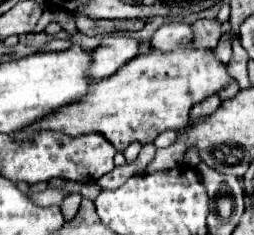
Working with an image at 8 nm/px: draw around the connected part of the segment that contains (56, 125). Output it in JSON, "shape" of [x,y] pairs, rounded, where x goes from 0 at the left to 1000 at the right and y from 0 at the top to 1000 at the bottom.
{"shape":[[[717,196],[669,221],[638,221],[638,213],[591,213],[567,230],[543,230],[543,247],[512,255],[496,281],[480,281],[480,298],[465,298],[457,315],[425,323],[417,340],[378,349],[354,374],[354,400],[339,400],[339,417],[323,417],[323,434],[307,434],[307,451],[268,451],[260,468],[228,468],[228,485],[205,485],[205,502],[165,502],[142,536],[110,536],[102,553],[71,562],[63,587],[118,587],[126,562],[142,553],[244,553],[276,579],[307,579],[307,570],[346,570],[346,562],[394,562],[409,570],[465,647],[488,647],[488,630],[504,613],[520,613],[528,596],[551,613],[583,613],[606,604],[622,570],[654,562],[654,553],[732,553],[740,536],[740,477],[764,443],[858,400],[874,374],[890,374],[921,332],[898,315],[898,272],[866,264],[850,221],[835,204],[748,204],[748,196]]]}

